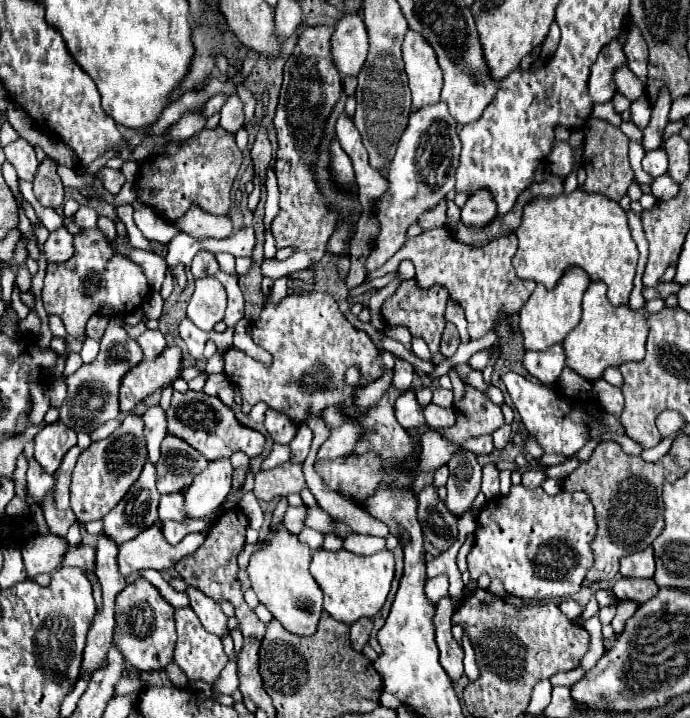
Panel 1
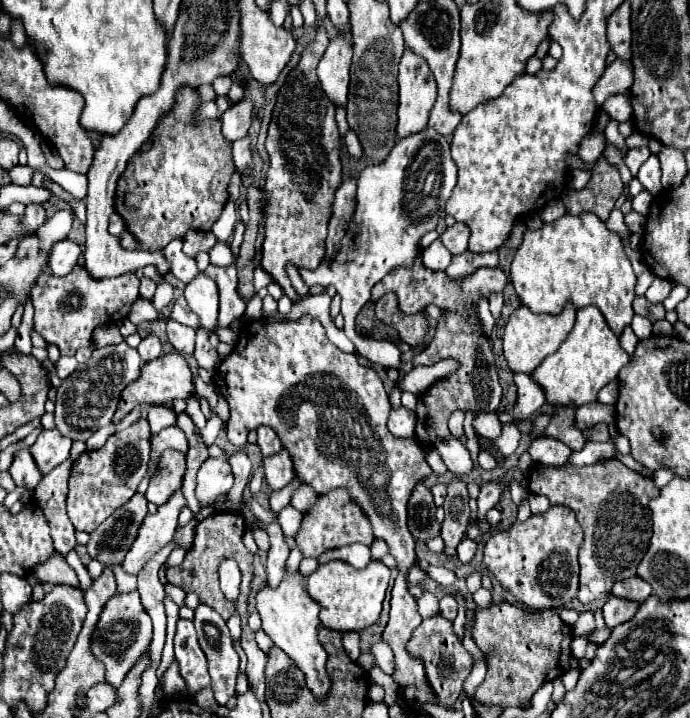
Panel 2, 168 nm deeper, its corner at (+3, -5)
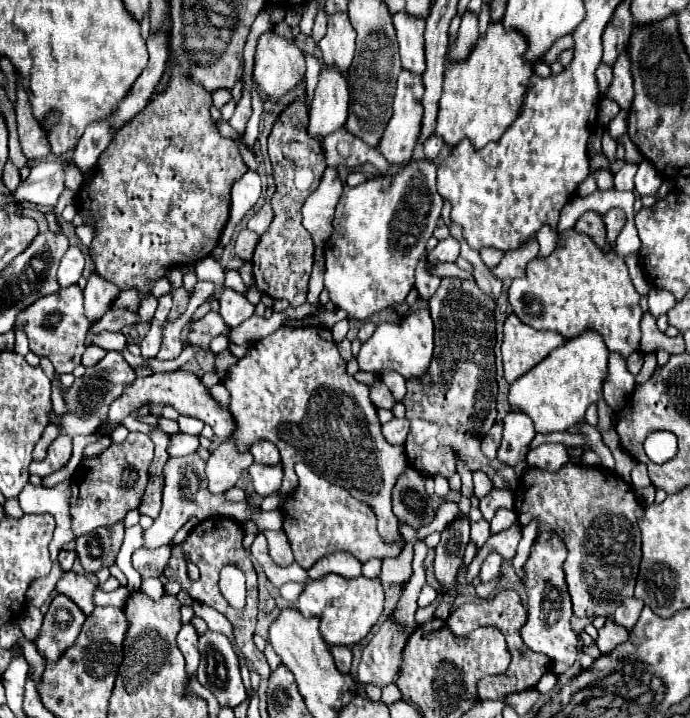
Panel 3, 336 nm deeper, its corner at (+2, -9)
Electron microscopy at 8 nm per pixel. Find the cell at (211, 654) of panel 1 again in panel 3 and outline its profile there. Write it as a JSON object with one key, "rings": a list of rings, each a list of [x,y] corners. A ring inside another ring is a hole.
{"rings":[[[184,623],[178,637],[176,637],[178,649],[182,651],[186,659],[186,673],[190,679],[196,679],[196,669],[200,663],[200,651],[198,651],[198,633],[190,623]]]}

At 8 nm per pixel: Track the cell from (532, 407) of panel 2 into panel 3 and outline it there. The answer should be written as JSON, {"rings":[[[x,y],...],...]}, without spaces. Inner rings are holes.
{"rings":[[[512,409],[504,417],[504,437],[498,449],[498,459],[514,467],[518,461],[526,459],[528,443],[534,435],[534,421],[530,421],[530,417],[526,417],[520,409]]]}

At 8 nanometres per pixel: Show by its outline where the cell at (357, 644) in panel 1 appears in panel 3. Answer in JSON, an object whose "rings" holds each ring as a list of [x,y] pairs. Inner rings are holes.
{"rings":[[[334,645],[334,647],[330,647],[330,653],[334,655],[336,667],[338,667],[342,673],[350,673],[352,649],[346,649],[346,645]]]}

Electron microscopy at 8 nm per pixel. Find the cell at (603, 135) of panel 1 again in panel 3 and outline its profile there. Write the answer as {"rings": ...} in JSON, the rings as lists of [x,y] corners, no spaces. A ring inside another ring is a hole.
{"rings":[[[586,211],[576,221],[574,229],[580,231],[580,233],[590,235],[598,247],[604,247],[604,243],[606,243],[606,225],[604,225],[604,219],[598,211]]]}

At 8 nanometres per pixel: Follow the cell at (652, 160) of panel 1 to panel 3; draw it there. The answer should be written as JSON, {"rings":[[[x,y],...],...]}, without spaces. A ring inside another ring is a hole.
{"rings":[[[642,159],[640,169],[636,173],[636,193],[638,195],[656,195],[662,185],[662,179],[658,177],[658,171],[650,165],[650,161]]]}

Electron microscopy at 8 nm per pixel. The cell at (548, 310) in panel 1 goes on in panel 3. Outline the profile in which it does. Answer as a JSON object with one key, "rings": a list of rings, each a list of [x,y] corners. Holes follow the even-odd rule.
{"rings":[[[510,315],[504,323],[504,377],[508,383],[528,373],[534,365],[546,359],[556,347],[564,345],[566,337],[554,331],[536,331],[522,323],[516,315]]]}

